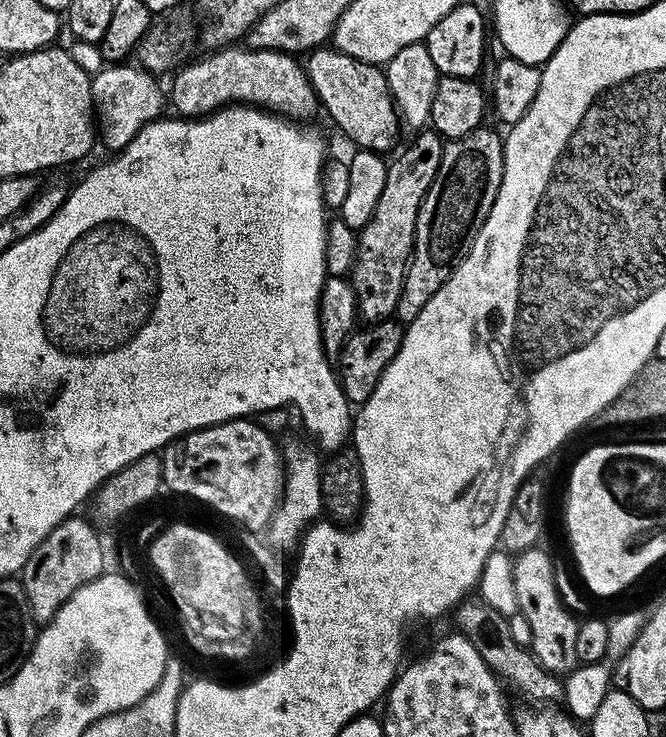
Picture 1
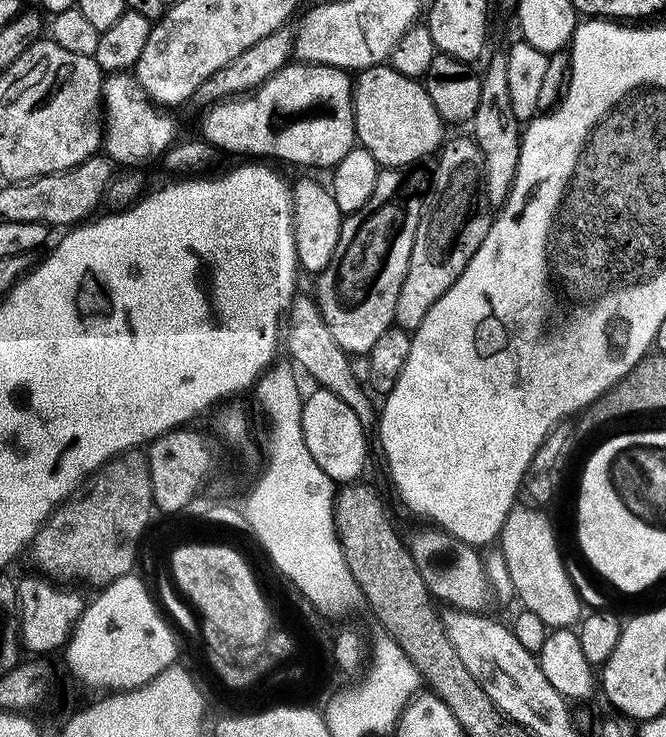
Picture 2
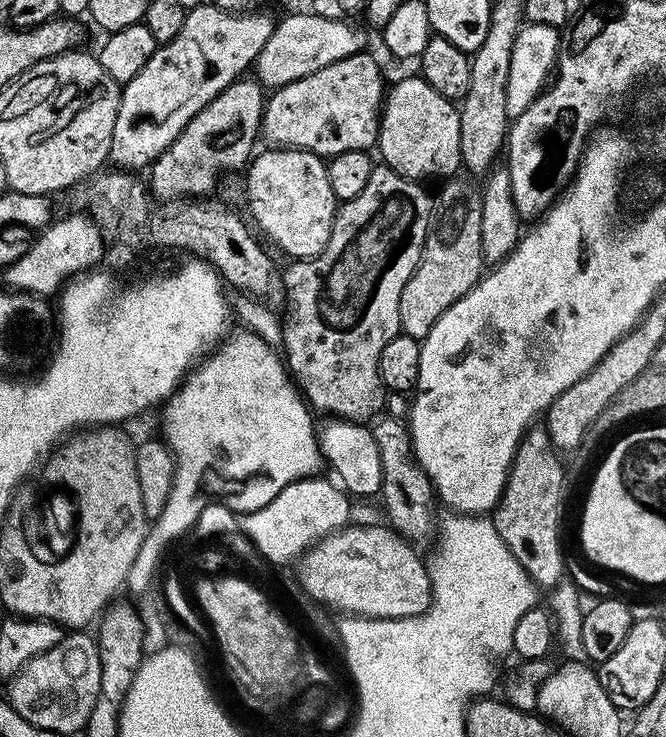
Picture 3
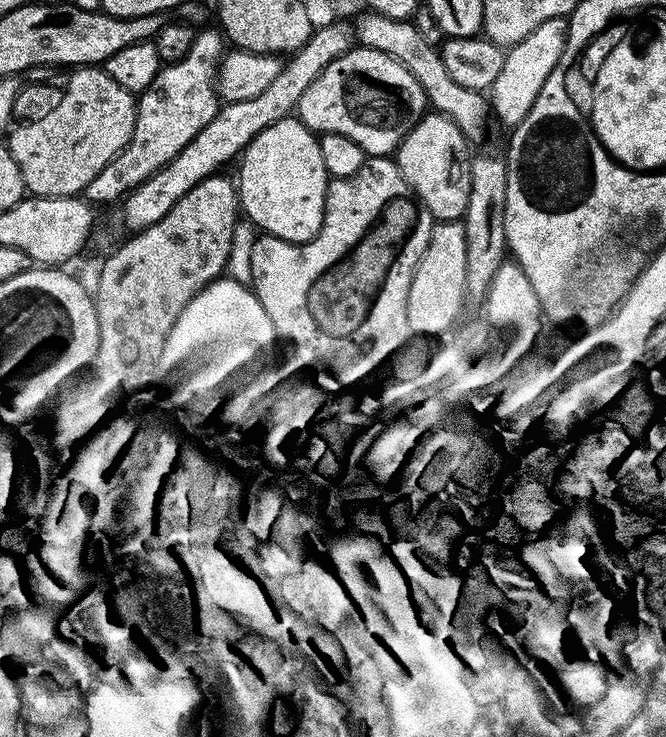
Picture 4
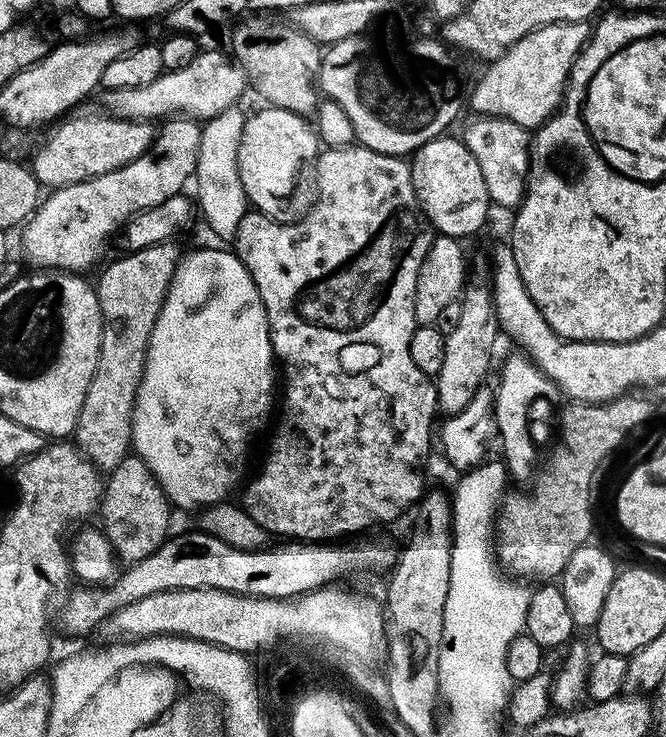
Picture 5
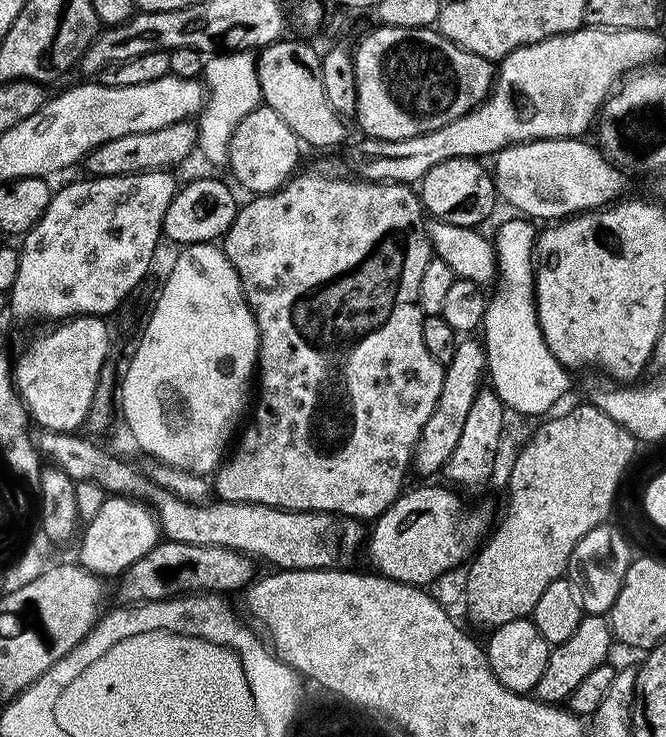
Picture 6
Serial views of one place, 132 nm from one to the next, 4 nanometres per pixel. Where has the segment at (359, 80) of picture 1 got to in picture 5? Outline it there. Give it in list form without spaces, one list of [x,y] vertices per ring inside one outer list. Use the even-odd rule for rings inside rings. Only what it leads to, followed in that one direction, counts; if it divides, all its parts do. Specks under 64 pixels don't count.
[[[452,134],[436,136],[416,149],[410,163],[414,194],[439,235],[465,238],[474,235],[487,222],[492,199],[486,190],[486,178],[482,178],[482,169],[463,139],[456,137],[455,140]]]

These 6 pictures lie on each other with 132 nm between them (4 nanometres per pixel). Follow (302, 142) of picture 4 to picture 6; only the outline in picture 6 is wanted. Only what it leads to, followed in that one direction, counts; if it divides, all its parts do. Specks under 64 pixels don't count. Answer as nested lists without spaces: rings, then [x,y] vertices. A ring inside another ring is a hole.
[[[259,106],[246,114],[233,130],[226,168],[227,171],[232,171],[233,178],[248,194],[275,192],[276,189],[283,188],[301,167],[300,151],[302,145],[294,130],[290,130],[290,126],[286,126],[286,122],[282,122],[282,118],[274,114],[274,110]]]

